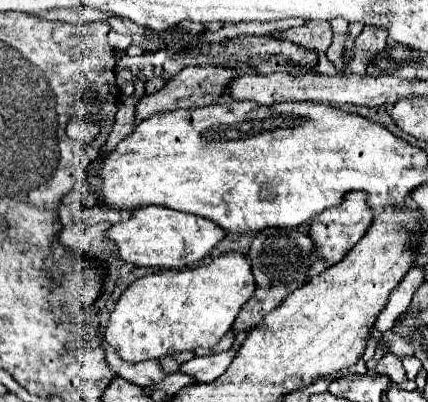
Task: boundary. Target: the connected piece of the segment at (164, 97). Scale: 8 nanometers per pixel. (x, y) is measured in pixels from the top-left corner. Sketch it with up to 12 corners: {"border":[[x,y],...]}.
{"border":[[187,66],[145,94],[137,120],[215,104],[237,68]]}

